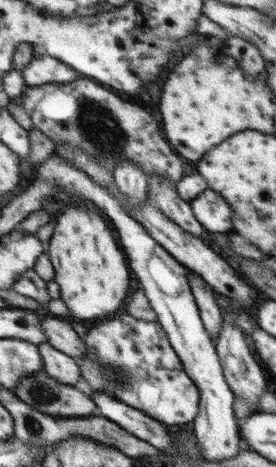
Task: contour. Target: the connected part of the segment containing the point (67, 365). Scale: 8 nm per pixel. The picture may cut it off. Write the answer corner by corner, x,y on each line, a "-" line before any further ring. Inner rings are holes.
49,342
39,344
43,361
45,361
45,371
55,380
61,383
80,386
81,367
74,357
59,351

